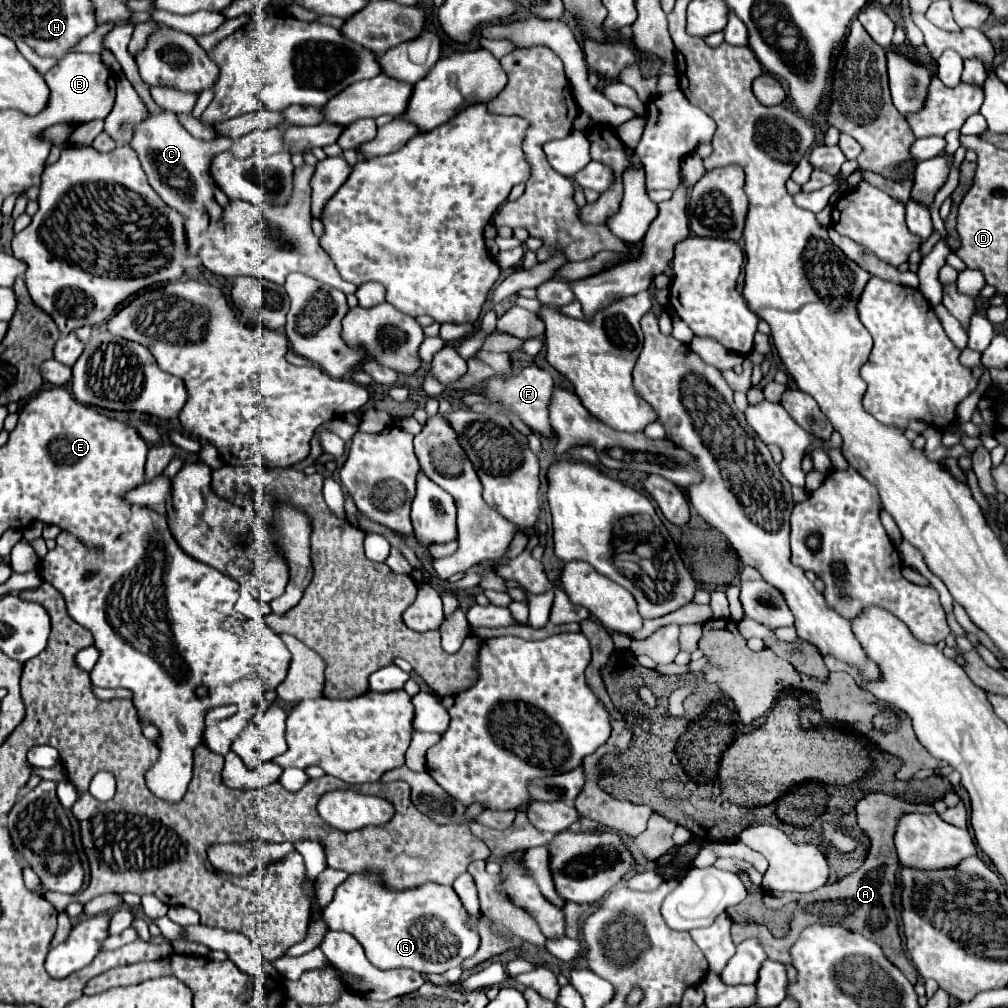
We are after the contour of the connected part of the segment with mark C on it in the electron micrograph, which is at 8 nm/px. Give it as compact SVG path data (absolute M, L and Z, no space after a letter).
M163 110L159 114L151 112L149 118L145 118L145 122L139 122L135 126L129 146L137 152L139 162L155 192L171 208L175 208L185 218L189 218L191 214L205 212L205 202L213 198L213 186L209 184L205 172L209 170L213 156L231 148L233 142L235 140L231 138L217 138L213 142L197 140L181 126L181 122L173 112Z

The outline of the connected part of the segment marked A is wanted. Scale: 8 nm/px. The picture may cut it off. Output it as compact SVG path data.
M881 792L869 794L857 804L857 822L865 830L865 834L871 838L871 848L869 848L865 864L855 874L845 876L839 882L825 884L819 890L813 890L807 894L795 894L793 902L797 902L797 914L791 922L791 932L781 940L765 938L765 942L775 942L775 960L777 962L791 964L789 950L805 926L815 924L815 922L841 924L847 930L859 932L865 938L881 944L889 962L893 962L909 978L911 984L917 982L917 970L903 952L903 944L901 944L901 936L899 936L899 920L897 920L895 906L893 906L893 892L899 884L899 880L897 880L899 860L897 860L895 844L893 844L893 834L895 834L899 816L909 814L909 812L925 812L927 814L927 812L935 812L935 808L929 804L909 804L901 798L881 794Z

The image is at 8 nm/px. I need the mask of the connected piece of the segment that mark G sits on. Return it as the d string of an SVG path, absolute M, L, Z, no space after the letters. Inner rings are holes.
M377 872L351 874L335 890L333 902L323 910L323 920L327 922L329 930L353 934L365 948L369 962L381 970L411 968L421 974L443 974L449 968L459 966L465 958L471 958L479 948L479 934L471 926L471 914L457 898L457 892L451 886L441 886L435 882L425 882L407 890L393 890L385 886L383 876Z

